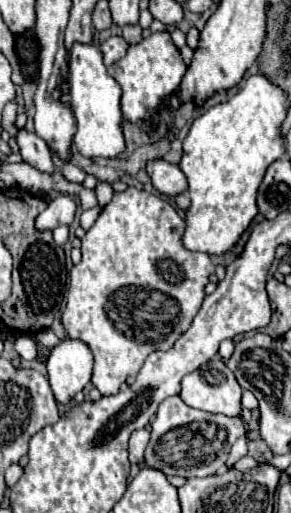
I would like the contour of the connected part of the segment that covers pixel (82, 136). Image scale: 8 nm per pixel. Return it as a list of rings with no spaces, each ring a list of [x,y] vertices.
[[[73,44],[71,50],[71,110],[77,120],[73,142],[85,158],[117,158],[125,152],[121,88],[107,74],[101,52],[93,44]]]

